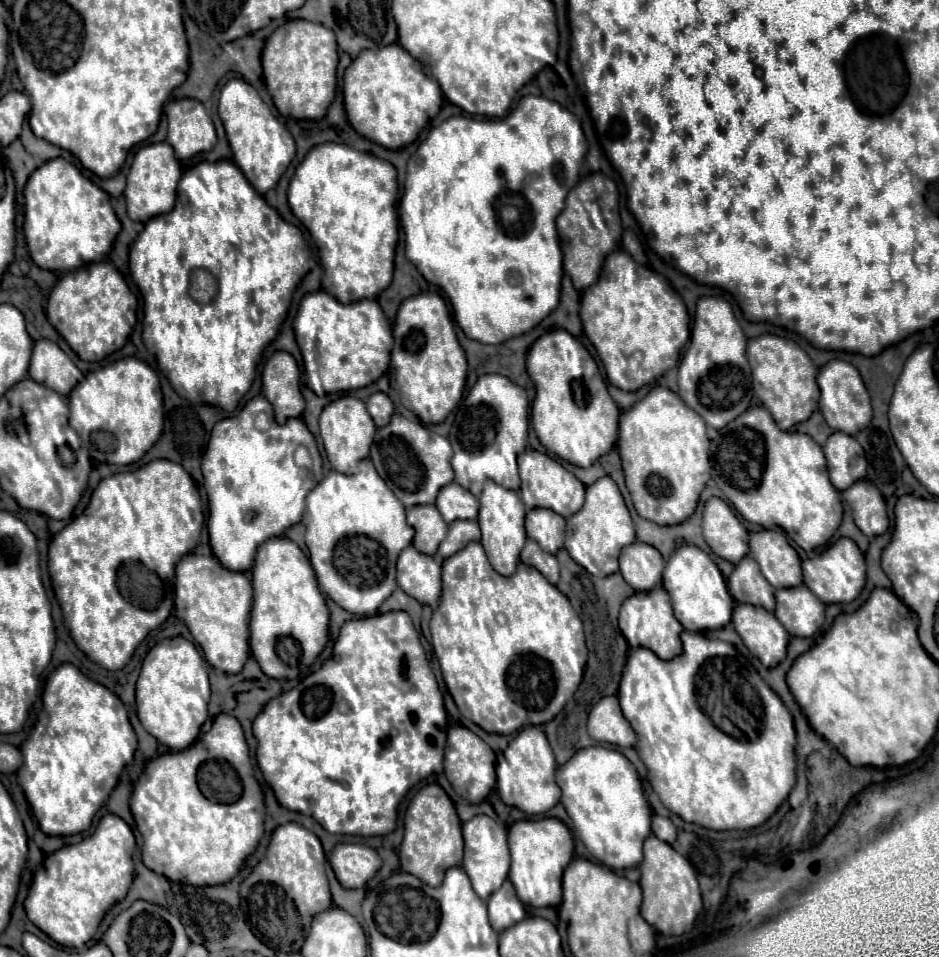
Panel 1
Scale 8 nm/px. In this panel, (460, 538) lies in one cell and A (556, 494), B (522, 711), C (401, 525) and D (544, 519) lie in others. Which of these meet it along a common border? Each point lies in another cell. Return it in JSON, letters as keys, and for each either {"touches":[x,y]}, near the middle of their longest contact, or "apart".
{"A":"apart","B":{"touches":[461,550]},"C":"apart","D":"apart"}

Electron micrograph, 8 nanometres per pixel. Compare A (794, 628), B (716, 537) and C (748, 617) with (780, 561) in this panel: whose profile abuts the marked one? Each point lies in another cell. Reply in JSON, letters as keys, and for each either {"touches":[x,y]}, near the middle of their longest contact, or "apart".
{"A":{"touches":[789,587]},"B":{"touches":[747,543]},"C":"apart"}

